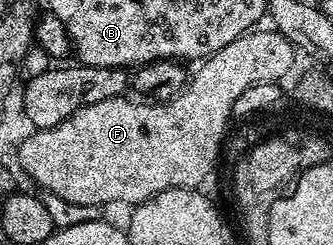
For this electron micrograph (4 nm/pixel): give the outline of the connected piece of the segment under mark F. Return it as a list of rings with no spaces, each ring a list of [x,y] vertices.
[[[264,27],[256,28],[254,31],[248,31],[245,33],[242,33],[237,39],[233,39],[233,43],[229,43],[229,47],[221,47],[221,51],[217,51],[212,57],[206,58],[198,66],[200,67],[199,70],[196,71],[196,73],[192,72],[189,77],[189,84],[180,89],[178,93],[175,94],[173,97],[168,97],[166,100],[164,100],[162,103],[155,103],[159,105],[146,105],[143,101],[130,101],[130,96],[124,95],[121,97],[114,97],[113,99],[105,99],[101,103],[93,103],[92,105],[86,105],[85,107],[81,107],[78,109],[78,111],[73,114],[72,117],[69,119],[65,119],[61,123],[57,123],[57,127],[49,127],[48,129],[35,129],[34,132],[32,132],[32,137],[27,137],[24,139],[23,142],[19,145],[19,165],[21,168],[24,169],[25,172],[28,173],[29,176],[32,177],[33,180],[36,181],[37,184],[40,185],[40,190],[46,191],[48,193],[52,193],[53,195],[61,195],[61,199],[65,199],[69,203],[81,203],[82,205],[97,205],[100,207],[108,207],[107,205],[111,205],[114,203],[114,201],[124,201],[125,204],[127,204],[127,207],[134,207],[139,204],[140,201],[148,201],[153,195],[157,195],[161,191],[165,191],[166,189],[194,189],[196,187],[202,186],[202,181],[206,179],[207,176],[211,173],[211,168],[215,165],[215,160],[219,157],[219,148],[223,145],[223,136],[227,133],[227,124],[231,123],[233,121],[233,118],[231,116],[231,112],[233,111],[233,103],[237,103],[238,97],[241,95],[241,91],[245,91],[245,87],[253,87],[257,83],[261,83],[262,81],[273,81],[278,82],[280,79],[279,77],[283,77],[286,75],[287,72],[290,71],[291,68],[295,65],[295,56],[297,56],[297,50],[294,45],[291,44],[290,39],[287,37],[282,37],[280,33],[275,32],[274,28],[266,27],[267,29],[263,29]]]

